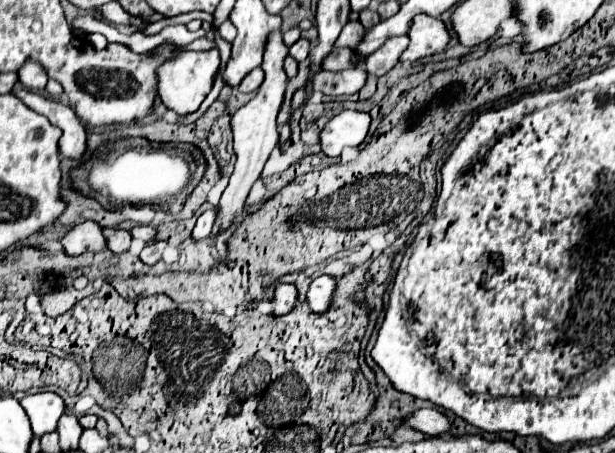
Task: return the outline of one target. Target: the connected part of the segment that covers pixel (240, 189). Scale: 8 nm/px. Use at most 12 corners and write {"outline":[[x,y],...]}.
{"outline":[[264,43],[264,81],[230,119],[236,167],[218,205],[220,229],[244,209],[278,143],[288,47]]}

